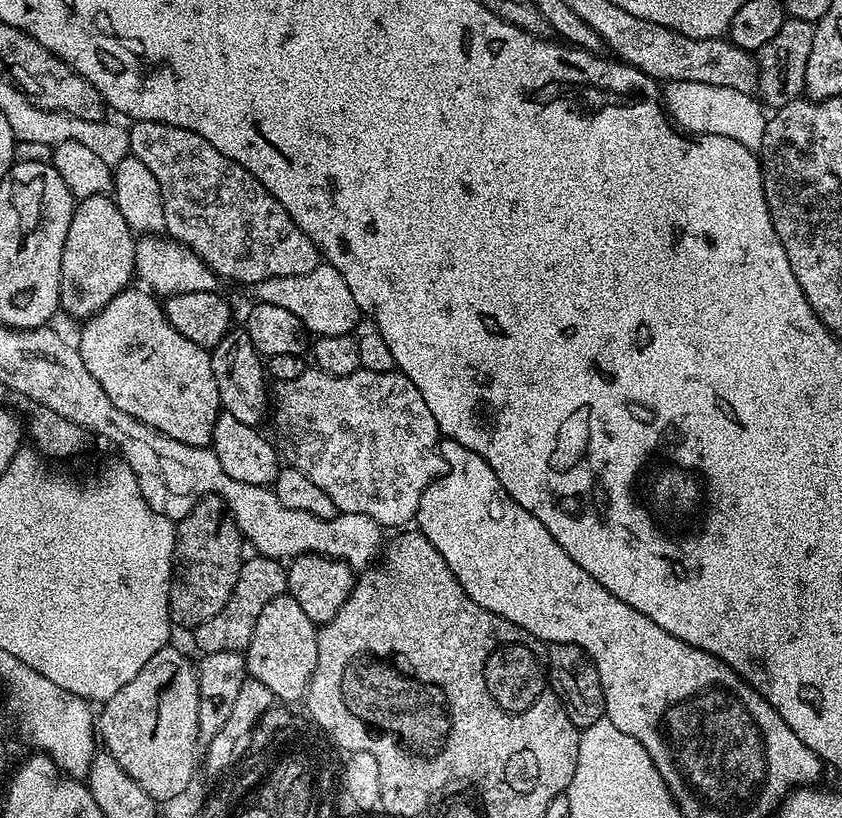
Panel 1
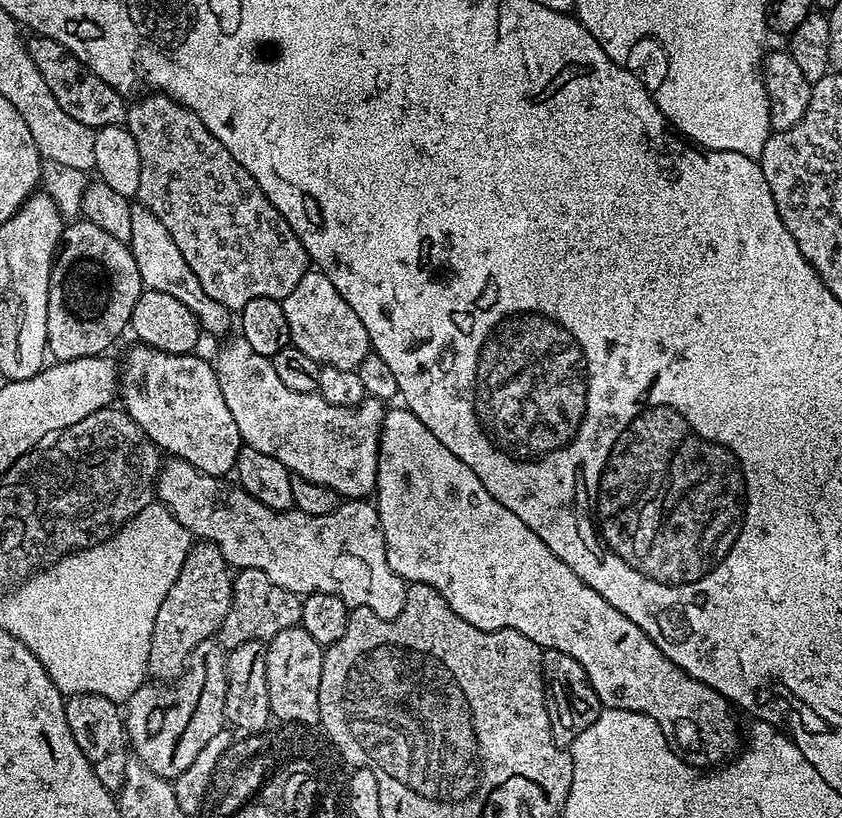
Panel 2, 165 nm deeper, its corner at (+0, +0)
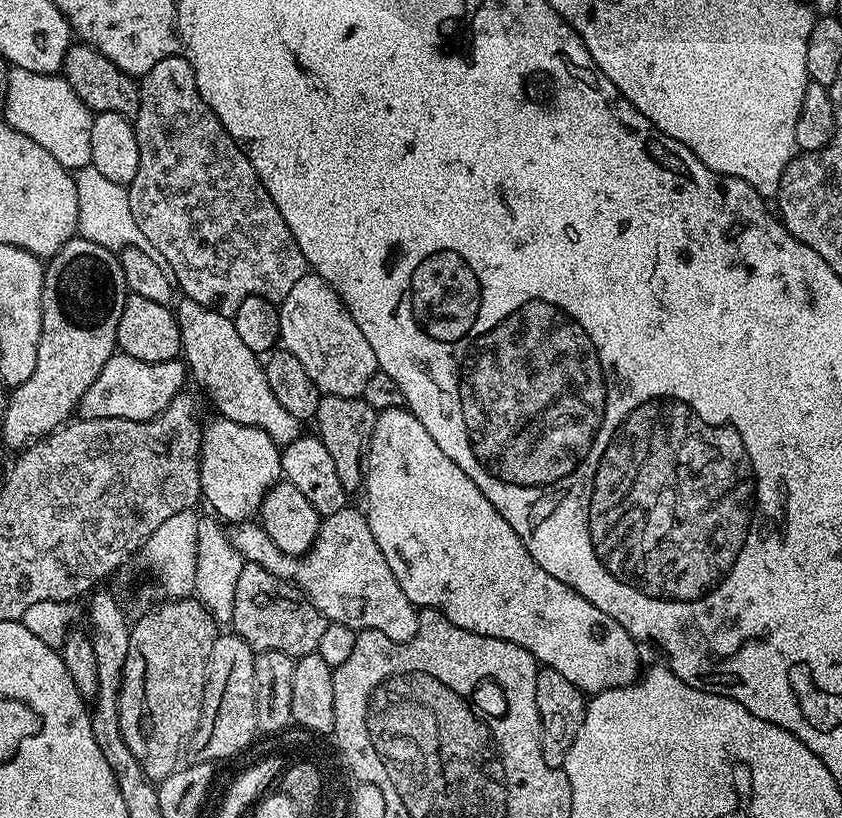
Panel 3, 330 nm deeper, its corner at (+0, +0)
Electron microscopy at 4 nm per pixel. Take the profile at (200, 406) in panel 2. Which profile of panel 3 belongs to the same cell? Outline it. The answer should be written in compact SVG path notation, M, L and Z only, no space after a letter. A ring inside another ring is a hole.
M215 418L203 425L200 437L200 494L221 521L248 522L259 513L262 498L281 479L281 445L254 426Z

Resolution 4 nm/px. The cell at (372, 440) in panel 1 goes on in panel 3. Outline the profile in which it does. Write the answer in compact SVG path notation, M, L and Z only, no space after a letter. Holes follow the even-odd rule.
M185 296L179 300L174 311L176 321L180 325L180 342L185 365L191 379L193 376L208 392L219 411L217 413L225 420L264 430L266 434L270 434L276 444L281 446L289 444L294 438L300 436L302 434L301 421L292 415L288 415L286 410L278 403L278 398L274 397L273 391L270 390L270 384L266 381L263 363L259 355L243 344L243 339L239 337L232 317L218 314L217 311L212 311Z

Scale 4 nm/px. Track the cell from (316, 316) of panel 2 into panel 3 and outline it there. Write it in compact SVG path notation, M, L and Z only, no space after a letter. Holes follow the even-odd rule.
M306 274L294 282L279 309L283 347L306 366L306 374L314 378L314 386L326 396L363 397L366 382L378 371L374 350L336 291L320 276Z

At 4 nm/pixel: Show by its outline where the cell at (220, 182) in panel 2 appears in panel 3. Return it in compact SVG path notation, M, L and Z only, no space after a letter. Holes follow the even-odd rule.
M184 56L162 58L154 62L154 66L145 76L139 77L138 83L140 105L138 114L134 118L138 142L138 172L134 180L127 184L127 189L130 198L130 214L134 214L134 222L138 222L138 230L146 234L148 248L167 265L179 291L181 288L180 292L185 297L193 299L194 302L212 311L217 311L218 314L235 316L238 306L242 306L242 302L246 302L246 298L251 296L261 296L273 302L282 302L286 294L290 294L294 282L298 282L298 278L302 278L309 271L308 263L304 261L302 250L298 250L298 242L294 242L294 234L290 234L290 226L286 226L286 218L282 218L278 206L274 206L274 198L268 193L266 186L262 186L254 166L250 166L250 158L236 145L234 138L230 138L230 134L224 129L224 124L218 122L214 110L206 106L198 90L198 82L194 78L194 70L190 62L186 62Z

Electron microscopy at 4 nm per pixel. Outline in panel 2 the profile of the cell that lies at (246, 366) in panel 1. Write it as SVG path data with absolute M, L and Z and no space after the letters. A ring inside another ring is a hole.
M141 204L132 205L130 212L130 234L127 244L134 255L134 262L137 263L139 277L146 290L156 290L158 293L173 295L178 302L186 306L196 316L200 328L208 335L223 337L224 333L232 324L234 316L231 309L228 309L210 298L202 288L201 282L194 275L194 270L186 263L186 258L178 250L174 240L170 238L166 226L159 222L156 215L149 212L148 208Z

